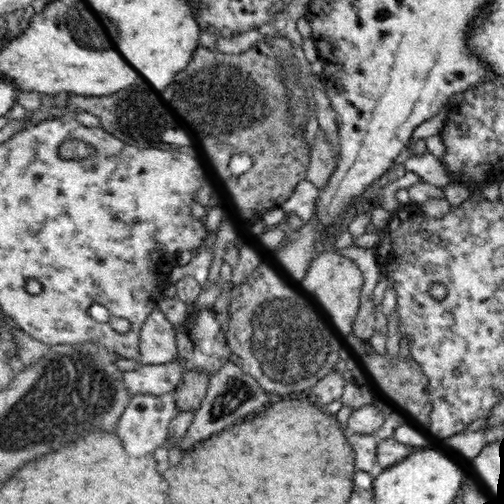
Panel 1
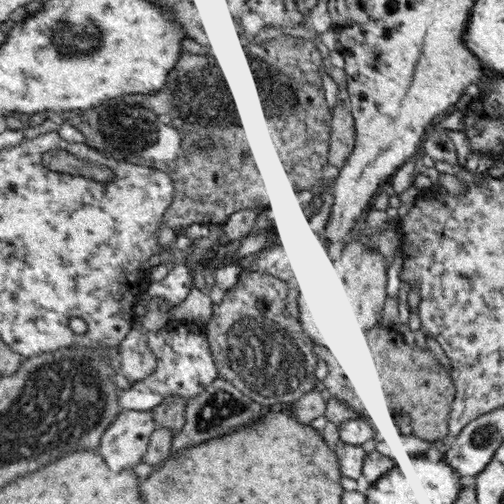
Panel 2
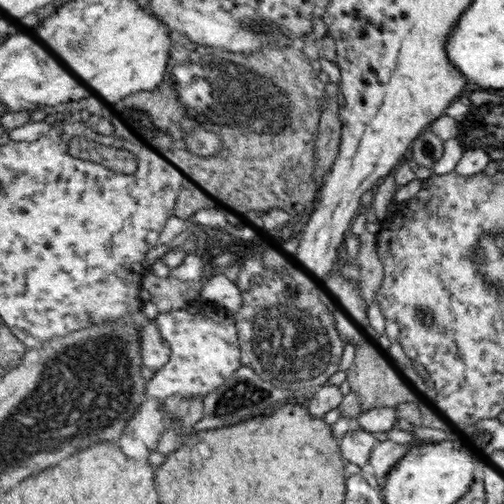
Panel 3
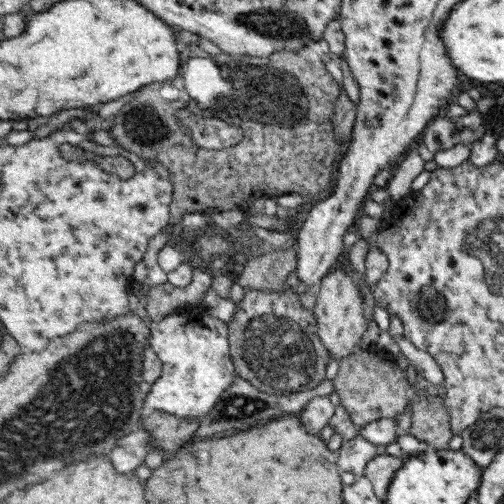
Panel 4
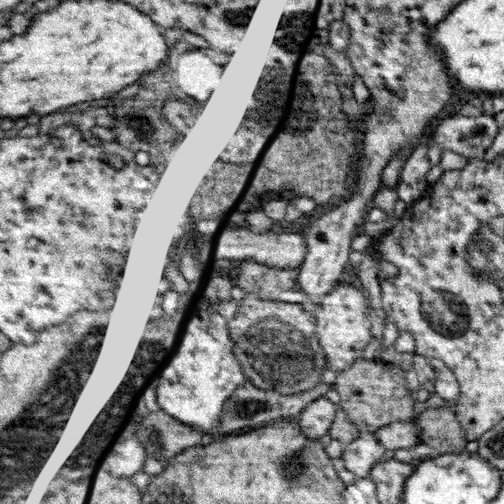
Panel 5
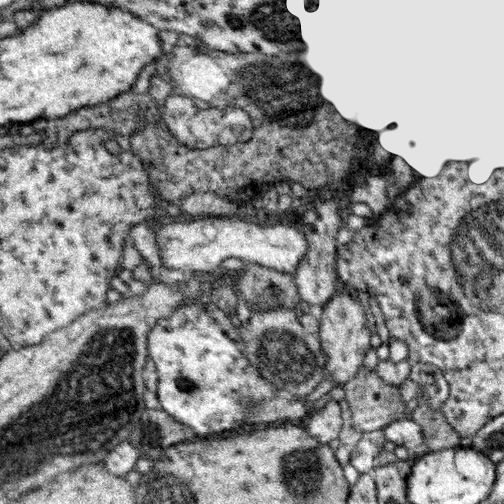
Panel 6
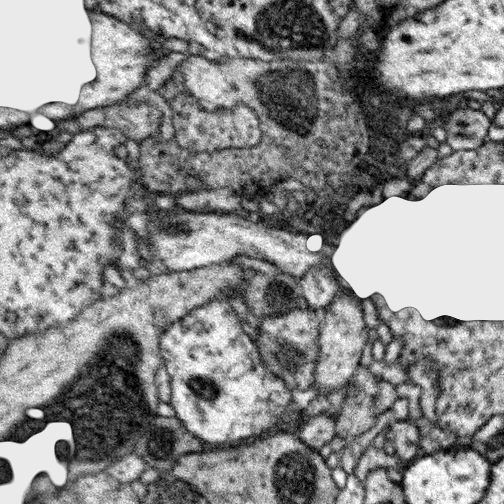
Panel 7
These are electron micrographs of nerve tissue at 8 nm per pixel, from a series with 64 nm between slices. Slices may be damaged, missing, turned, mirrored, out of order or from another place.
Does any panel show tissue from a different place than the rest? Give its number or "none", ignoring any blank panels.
none

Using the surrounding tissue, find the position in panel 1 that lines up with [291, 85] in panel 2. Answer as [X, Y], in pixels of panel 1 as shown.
[273, 97]

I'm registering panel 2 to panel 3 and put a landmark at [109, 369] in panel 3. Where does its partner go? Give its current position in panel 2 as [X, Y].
[95, 381]

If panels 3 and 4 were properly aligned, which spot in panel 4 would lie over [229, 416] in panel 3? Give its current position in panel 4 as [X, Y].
[222, 427]

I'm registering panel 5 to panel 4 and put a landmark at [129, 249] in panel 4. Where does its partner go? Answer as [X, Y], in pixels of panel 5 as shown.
[121, 244]

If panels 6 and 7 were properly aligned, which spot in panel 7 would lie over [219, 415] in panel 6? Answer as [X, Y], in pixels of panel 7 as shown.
[226, 420]

